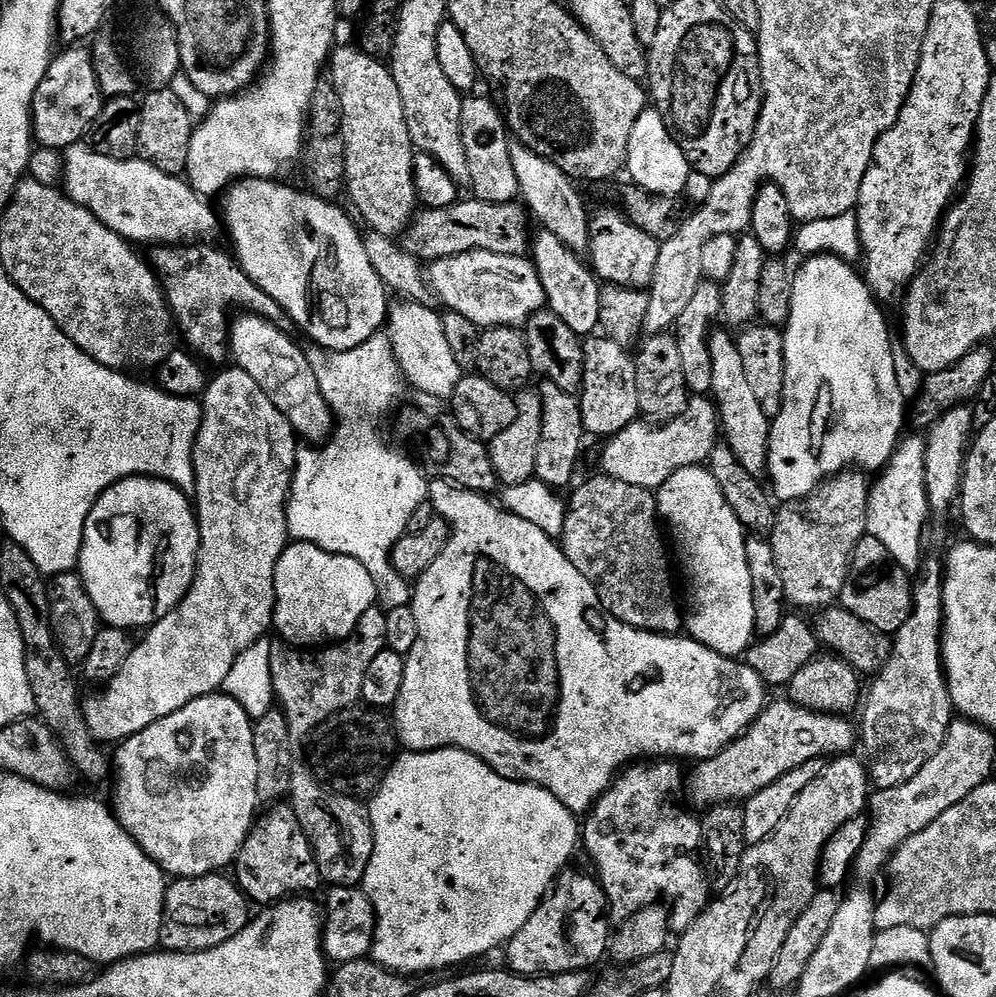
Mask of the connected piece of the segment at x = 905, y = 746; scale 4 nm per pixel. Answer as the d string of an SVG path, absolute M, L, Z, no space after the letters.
M928 560L920 572L920 581L915 581L912 590L912 612L906 622L890 640L890 651L879 672L875 673L872 685L867 685L858 720L858 748L864 751L862 763L868 769L868 779L873 789L897 788L931 758L944 740L948 725L954 719L952 701L948 698L948 686L944 679L944 661L940 655L942 623L944 620L944 574L941 561Z

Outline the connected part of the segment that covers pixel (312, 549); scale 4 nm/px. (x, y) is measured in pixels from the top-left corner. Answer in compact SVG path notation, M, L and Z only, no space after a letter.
M289 543L276 563L274 632L285 645L312 650L344 640L358 626L358 618L377 603L374 578L354 558L326 552L313 544Z

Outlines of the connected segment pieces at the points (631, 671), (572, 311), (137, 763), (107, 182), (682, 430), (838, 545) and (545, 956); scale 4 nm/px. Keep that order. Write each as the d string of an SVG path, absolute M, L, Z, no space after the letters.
M495 507L489 512L477 512L475 514L465 514L460 519L460 532L449 535L446 546L440 549L438 558L434 558L434 562L430 562L428 569L420 575L418 581L419 586L412 588L412 598L410 607L414 614L414 622L418 628L418 636L414 642L414 646L404 661L404 677L402 678L402 690L398 694L394 705L394 713L396 712L396 720L394 719L394 736L397 741L400 740L403 746L410 752L432 752L435 748L460 748L464 752L477 756L483 764L493 768L499 776L504 776L507 780L518 780L522 784L536 784L539 788L545 788L550 794L554 794L573 814L584 814L591 809L592 805L600 799L600 795L607 788L612 786L612 781L616 779L618 773L629 767L633 762L643 761L645 758L679 758L681 761L692 760L691 762L699 762L701 760L709 760L711 756L717 756L732 741L737 740L744 735L751 724L758 718L758 714L766 707L766 699L764 700L764 691L766 685L760 679L758 674L754 674L754 670L747 666L739 668L737 661L732 658L725 658L701 647L695 641L688 638L679 640L676 634L661 634L659 632L642 632L639 628L632 628L629 624L623 624L620 620L609 618L599 607L596 594L592 590L592 585L585 580L584 575L579 572L573 564L564 557L564 549L553 537L548 536L542 530L538 530L538 526L528 526L523 523L517 516L511 516L508 512Z
M544 236L544 239L537 244L532 258L539 282L543 286L548 310L566 324L566 328L578 338L591 337L598 330L602 295L601 289L596 289L597 281L593 273L587 267L584 269L580 265L577 259L579 257L568 246L561 244L552 236Z
M213 694L194 698L182 710L174 710L166 718L154 722L146 730L138 734L129 736L115 749L116 760L114 756L114 780L116 776L116 785L112 788L111 807L114 809L114 815L120 821L120 825L125 832L132 835L136 845L147 854L159 868L164 869L165 873L172 878L195 878L197 876L211 876L224 870L224 867L231 865L235 861L236 855L240 853L240 848L244 840L252 831L254 821L257 819L258 801L256 799L256 759L254 758L254 742L252 741L253 721L242 710L242 706L233 700L227 694Z
M87 146L67 149L68 161L64 164L64 176L68 179L67 195L72 203L87 208L101 220L111 232L116 232L129 242L152 242L160 246L178 246L190 238L200 235L209 220L210 210L194 188L181 177L164 173L159 167L143 158L115 160L92 151Z
M693 395L685 412L667 424L649 427L644 422L633 422L611 437L605 443L608 445L604 448L603 475L634 488L659 490L678 470L703 465L703 460L713 455L716 434L718 436L715 405L707 395Z
M845 470L829 476L809 496L785 503L784 509L775 513L770 545L774 566L782 578L784 599L791 607L823 610L840 599L844 581L850 576L852 552L868 530L870 488L852 475Z
M568 870L563 873L553 883L547 896L541 900L538 907L534 910L534 914L526 922L526 926L522 926L522 930L518 930L518 934L514 934L514 938L508 941L506 951L508 951L508 964L507 967L515 972L518 976L553 976L554 974L562 974L563 972L582 972L591 969L591 964L596 964L600 959L605 959L608 950L609 937L604 936L604 916L606 920L606 901L604 893L600 891L597 881L591 875L579 876L578 873Z

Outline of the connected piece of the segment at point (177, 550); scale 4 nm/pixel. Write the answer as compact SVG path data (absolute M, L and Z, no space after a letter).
M131 476L125 480L117 480L114 486L110 486L102 493L98 502L94 502L84 523L78 575L81 582L84 583L84 589L90 602L94 602L96 612L105 625L125 630L132 630L132 628L147 630L184 601L184 595L190 590L192 579L196 576L196 555L200 552L200 525L196 522L193 505L189 499L187 502L183 496L185 496L183 493L180 493L173 485L166 483L165 480L153 480L151 476Z

